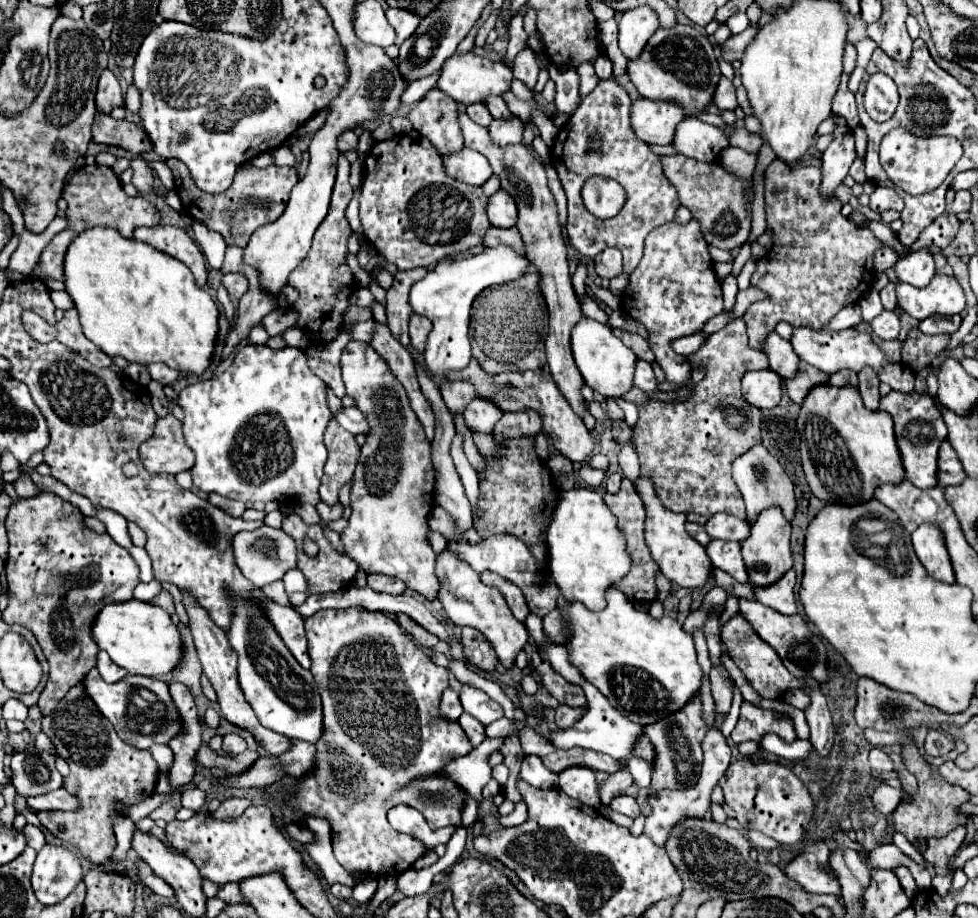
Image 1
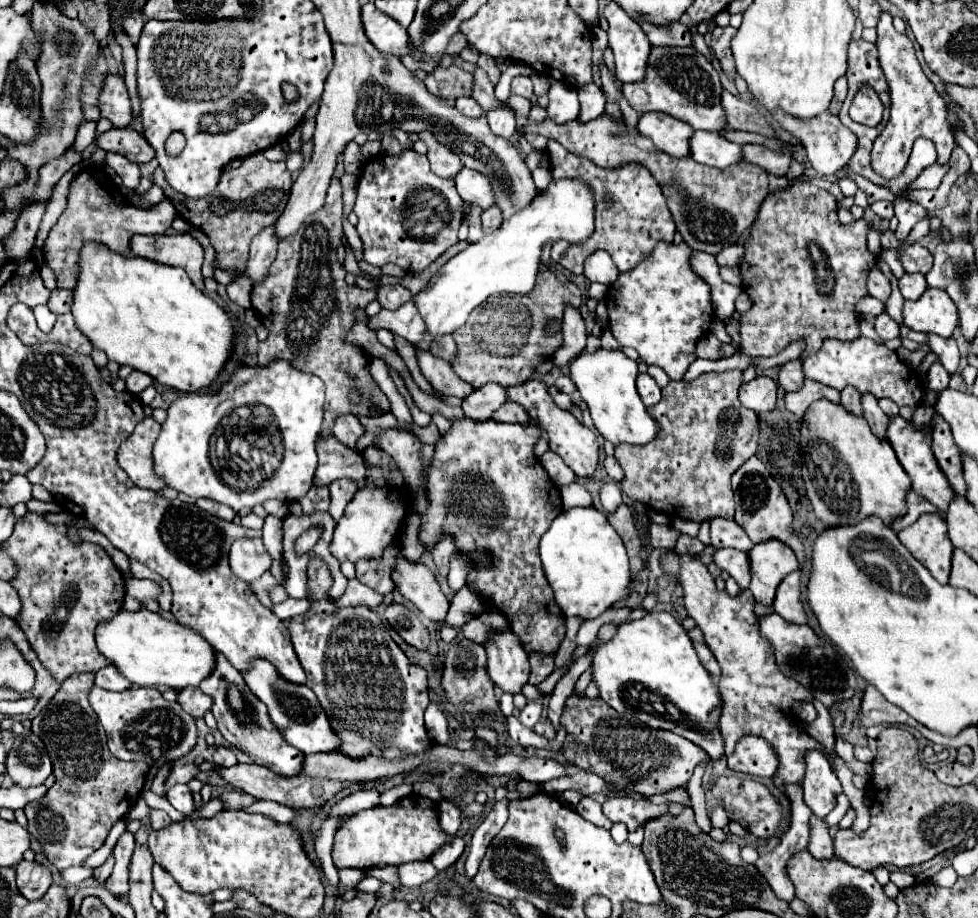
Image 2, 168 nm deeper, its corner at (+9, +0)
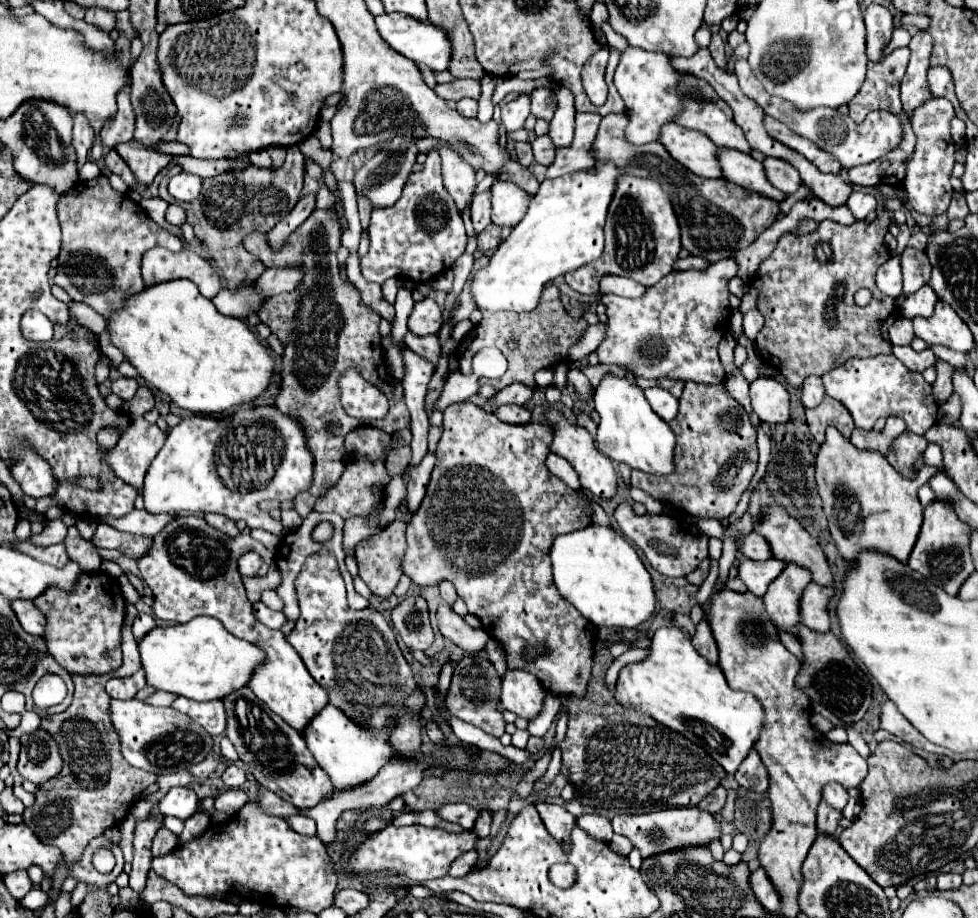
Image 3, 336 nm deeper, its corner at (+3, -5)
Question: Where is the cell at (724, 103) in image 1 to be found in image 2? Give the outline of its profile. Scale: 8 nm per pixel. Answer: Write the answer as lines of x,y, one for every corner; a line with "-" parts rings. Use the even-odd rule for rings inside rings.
727,89
721,91
721,105
727,115
727,123
739,131
755,131
765,137
775,137
767,115
751,103
745,103
731,95

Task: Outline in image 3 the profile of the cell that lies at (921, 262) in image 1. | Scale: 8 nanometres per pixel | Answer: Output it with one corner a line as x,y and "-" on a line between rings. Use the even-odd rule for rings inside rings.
925,284
923,288
919,288
919,292
905,298
905,302
901,304
901,316
905,316
905,318
917,318
917,316
929,318
929,316
933,316
937,302
939,302
937,294
933,292
931,286

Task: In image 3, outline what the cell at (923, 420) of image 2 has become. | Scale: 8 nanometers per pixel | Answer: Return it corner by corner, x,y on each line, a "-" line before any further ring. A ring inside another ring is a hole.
903,432
894,442
893,450
889,452
889,464
905,478
915,478
913,464
917,458
924,453
927,447
927,440
923,436
913,434
912,432

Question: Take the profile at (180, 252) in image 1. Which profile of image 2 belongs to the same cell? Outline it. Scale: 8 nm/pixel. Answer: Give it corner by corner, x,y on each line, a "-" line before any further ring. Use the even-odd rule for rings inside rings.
189,233
179,235
133,235
131,253
157,263
183,267
197,289
203,289
203,247

